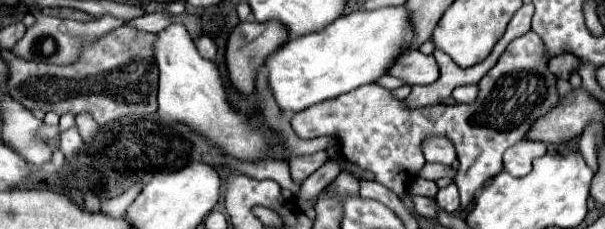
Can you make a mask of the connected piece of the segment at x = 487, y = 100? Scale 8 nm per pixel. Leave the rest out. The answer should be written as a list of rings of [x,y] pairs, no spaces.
[[[527,32],[509,42],[499,62],[483,76],[477,102],[409,108],[379,84],[365,84],[353,92],[295,114],[291,126],[301,138],[335,136],[349,162],[373,172],[375,180],[385,184],[397,196],[407,190],[409,182],[415,180],[423,166],[423,138],[431,134],[447,136],[453,140],[461,164],[454,183],[461,192],[461,212],[465,212],[483,182],[503,170],[503,152],[517,140],[523,140],[531,124],[557,106],[557,102],[557,76],[547,70],[545,44],[535,32]]]

